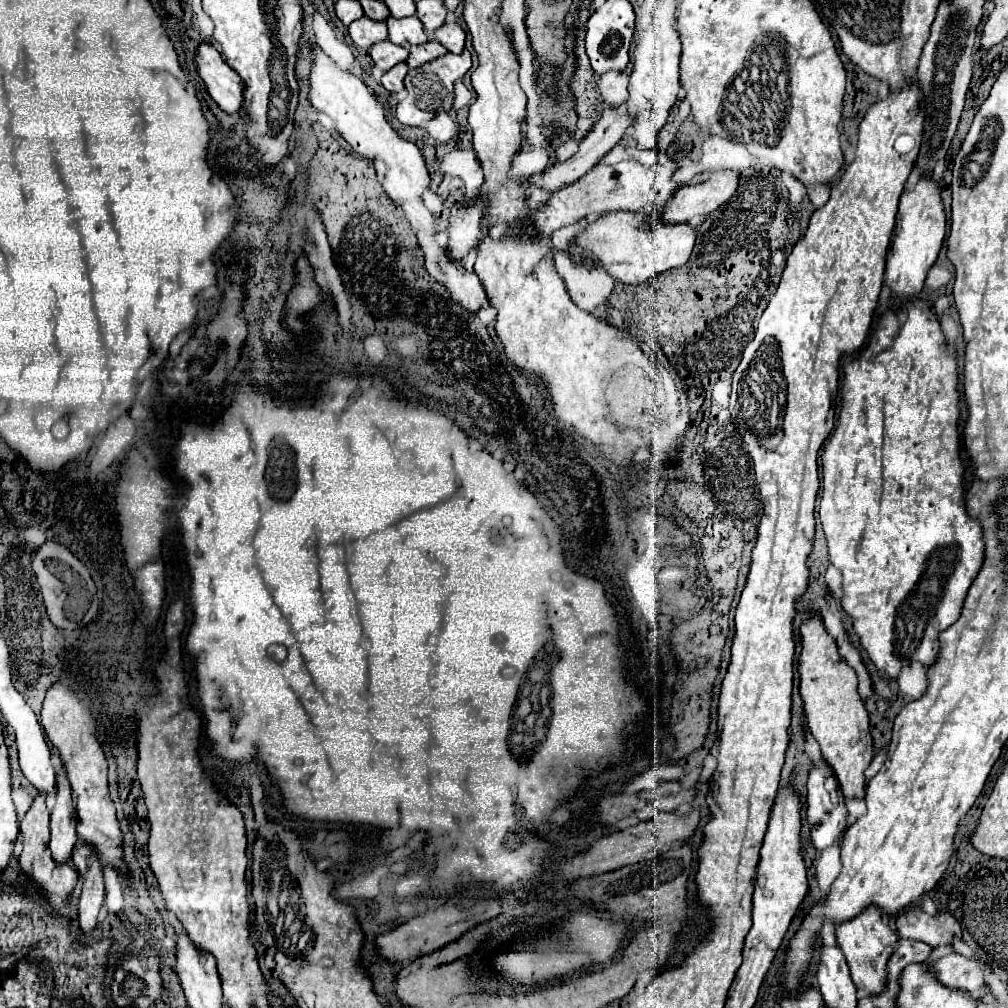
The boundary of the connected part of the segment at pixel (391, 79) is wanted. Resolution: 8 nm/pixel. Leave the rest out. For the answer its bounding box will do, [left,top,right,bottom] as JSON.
[382,63,408,93]

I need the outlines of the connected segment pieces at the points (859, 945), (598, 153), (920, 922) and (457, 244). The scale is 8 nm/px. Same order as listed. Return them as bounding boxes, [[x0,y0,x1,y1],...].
[[836,907,898,995],[528,105,634,191],[896,909,960,949],[444,199,484,271]]

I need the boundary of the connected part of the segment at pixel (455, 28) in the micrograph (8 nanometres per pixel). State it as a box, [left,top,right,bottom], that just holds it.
[434,23,466,53]

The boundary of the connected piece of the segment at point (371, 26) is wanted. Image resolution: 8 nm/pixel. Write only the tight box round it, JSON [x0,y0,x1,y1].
[350,17,388,49]

